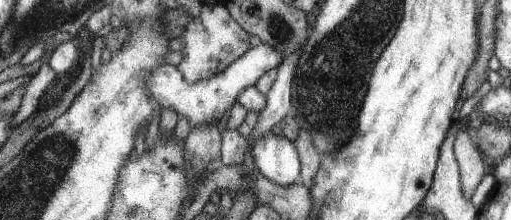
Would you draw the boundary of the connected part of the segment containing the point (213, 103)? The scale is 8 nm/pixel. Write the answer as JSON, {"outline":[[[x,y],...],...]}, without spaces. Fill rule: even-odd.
{"outline":[[[261,43],[254,48],[249,48],[237,60],[226,66],[222,72],[214,74],[208,80],[200,80],[194,84],[188,84],[182,80],[180,72],[174,66],[160,64],[144,72],[146,76],[142,78],[145,84],[145,91],[150,100],[154,100],[161,108],[172,108],[180,118],[188,120],[190,126],[200,126],[206,122],[219,122],[224,114],[224,110],[234,103],[236,96],[246,88],[253,86],[256,80],[281,62],[282,52],[276,48]]]}

